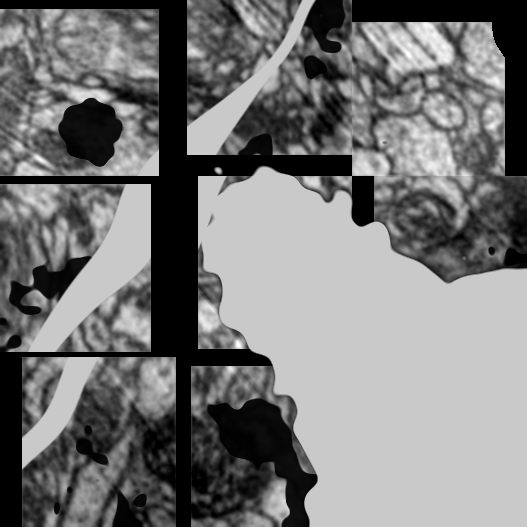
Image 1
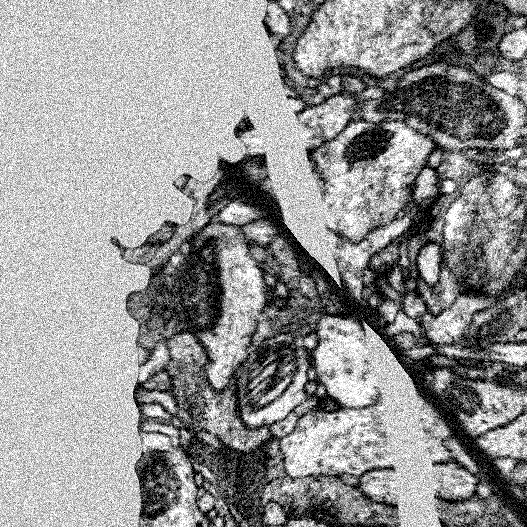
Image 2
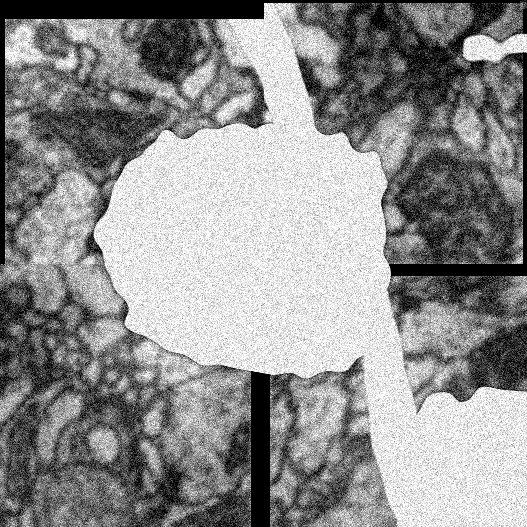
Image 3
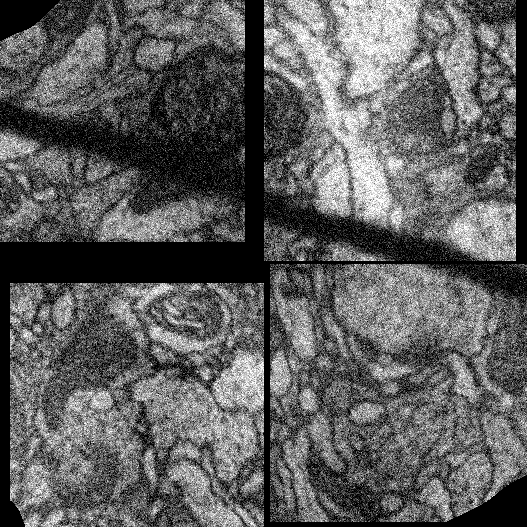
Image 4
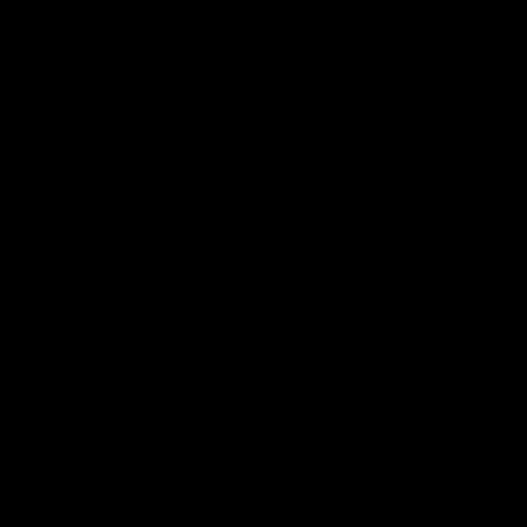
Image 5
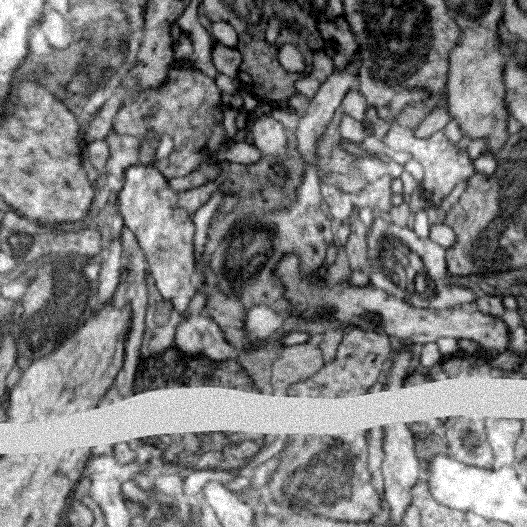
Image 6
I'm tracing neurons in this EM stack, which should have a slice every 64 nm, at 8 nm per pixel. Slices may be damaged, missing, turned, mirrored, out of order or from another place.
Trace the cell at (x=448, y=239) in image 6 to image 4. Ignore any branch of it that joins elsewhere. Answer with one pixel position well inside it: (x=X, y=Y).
(x=161, y=356)

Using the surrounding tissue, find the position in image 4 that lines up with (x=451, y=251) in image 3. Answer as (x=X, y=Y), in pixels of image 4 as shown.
(x=279, y=143)

